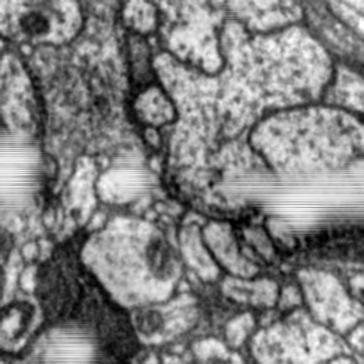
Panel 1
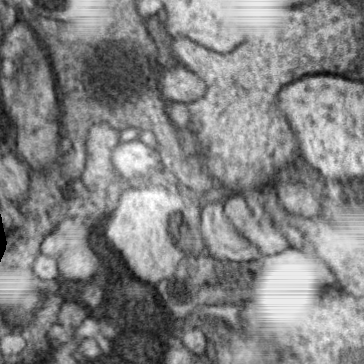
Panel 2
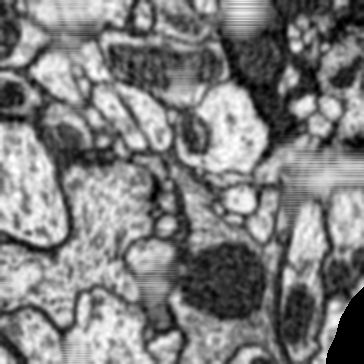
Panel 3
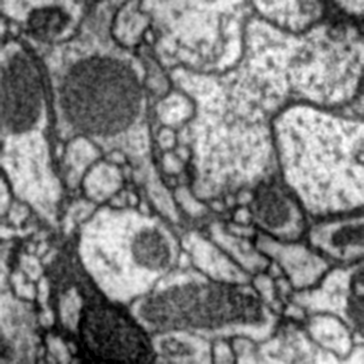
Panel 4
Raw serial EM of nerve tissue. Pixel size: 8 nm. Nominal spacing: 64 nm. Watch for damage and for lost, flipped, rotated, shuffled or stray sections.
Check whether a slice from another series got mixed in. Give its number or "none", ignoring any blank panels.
none

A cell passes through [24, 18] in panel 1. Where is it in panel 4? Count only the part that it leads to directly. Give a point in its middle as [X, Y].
[48, 2]

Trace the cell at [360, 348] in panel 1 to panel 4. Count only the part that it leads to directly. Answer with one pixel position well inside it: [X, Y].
[325, 329]

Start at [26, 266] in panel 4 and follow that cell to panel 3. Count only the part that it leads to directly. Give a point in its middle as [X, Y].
[317, 126]

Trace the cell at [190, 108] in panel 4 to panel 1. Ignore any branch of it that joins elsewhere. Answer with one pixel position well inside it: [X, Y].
[152, 107]

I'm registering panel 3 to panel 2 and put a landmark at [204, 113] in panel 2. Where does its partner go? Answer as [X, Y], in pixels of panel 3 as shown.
[141, 225]

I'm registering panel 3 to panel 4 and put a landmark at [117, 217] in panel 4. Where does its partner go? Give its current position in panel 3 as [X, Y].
[228, 168]

